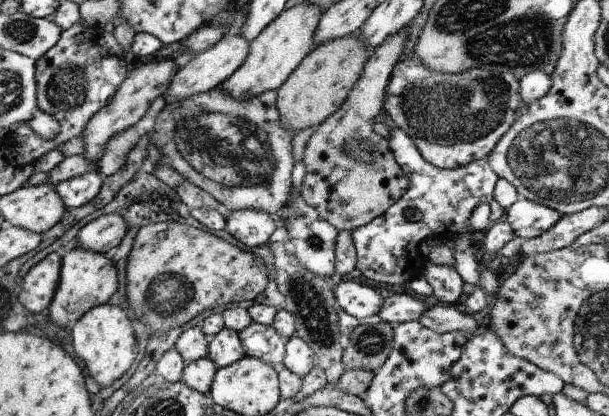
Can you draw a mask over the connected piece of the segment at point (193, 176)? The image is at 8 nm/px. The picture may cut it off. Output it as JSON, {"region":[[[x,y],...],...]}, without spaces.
{"region":[[[216,86],[208,92],[192,94],[180,102],[165,104],[157,112],[152,131],[147,133],[147,137],[160,156],[179,172],[182,178],[204,190],[206,194],[210,194],[218,204],[221,204],[223,211],[254,208],[274,216],[274,212],[278,212],[288,202],[294,168],[290,142],[295,135],[294,132],[286,132],[280,126],[278,110],[274,104],[276,104],[276,89],[266,90],[252,98],[234,100],[228,92]]]}

